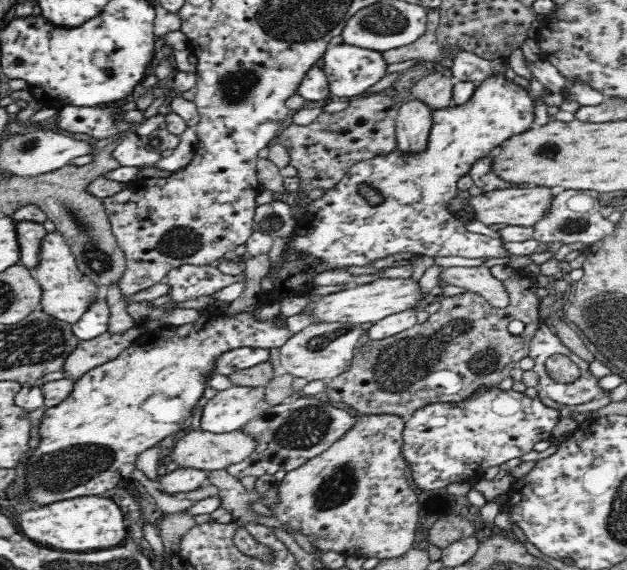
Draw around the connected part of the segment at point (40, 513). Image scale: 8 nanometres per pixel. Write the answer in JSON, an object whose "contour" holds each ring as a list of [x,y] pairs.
{"contour":[[[106,495],[81,496],[21,513],[19,527],[31,541],[61,551],[91,551],[124,545],[129,532],[123,511]]]}

